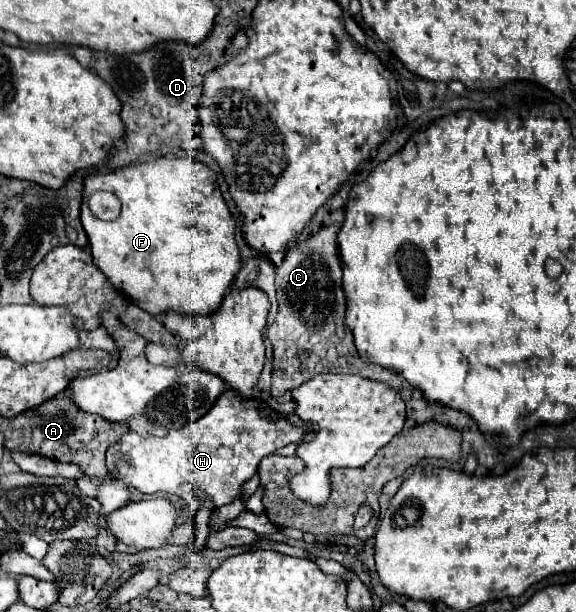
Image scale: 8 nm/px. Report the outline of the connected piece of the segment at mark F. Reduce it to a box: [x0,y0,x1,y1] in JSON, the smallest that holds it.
[82,157,240,315]

